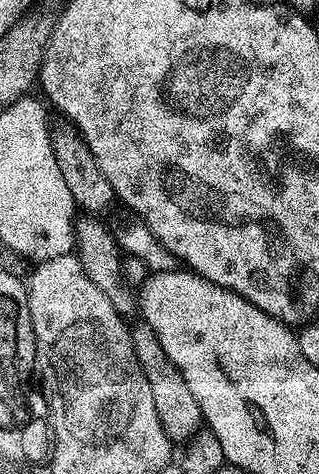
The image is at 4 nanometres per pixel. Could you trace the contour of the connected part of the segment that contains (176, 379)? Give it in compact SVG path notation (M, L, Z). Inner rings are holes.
M146 322L137 323L137 327L131 328L134 357L138 357L138 365L142 373L146 373L146 381L150 381L150 393L154 396L154 409L158 409L158 421L162 421L162 429L173 444L183 445L192 438L193 432L201 428L200 406L194 393L190 393L190 385L186 385L186 377L182 377L174 361L166 357L166 349L162 349L162 341L158 341L154 329L150 329Z

